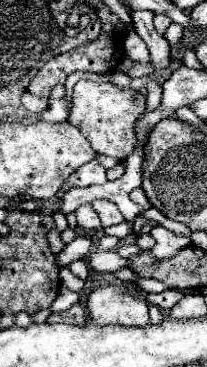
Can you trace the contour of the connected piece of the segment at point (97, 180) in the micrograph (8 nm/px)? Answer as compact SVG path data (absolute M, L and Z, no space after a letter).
M92 160L84 166L80 166L72 176L68 178L70 186L92 186L92 184L104 184L106 182L106 170L98 160Z

